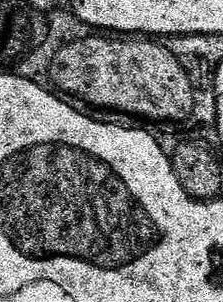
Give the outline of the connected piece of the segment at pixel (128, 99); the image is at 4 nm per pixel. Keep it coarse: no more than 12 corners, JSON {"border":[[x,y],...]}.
{"border":[[162,41],[67,42],[57,90],[135,120],[182,118],[195,86]]}

